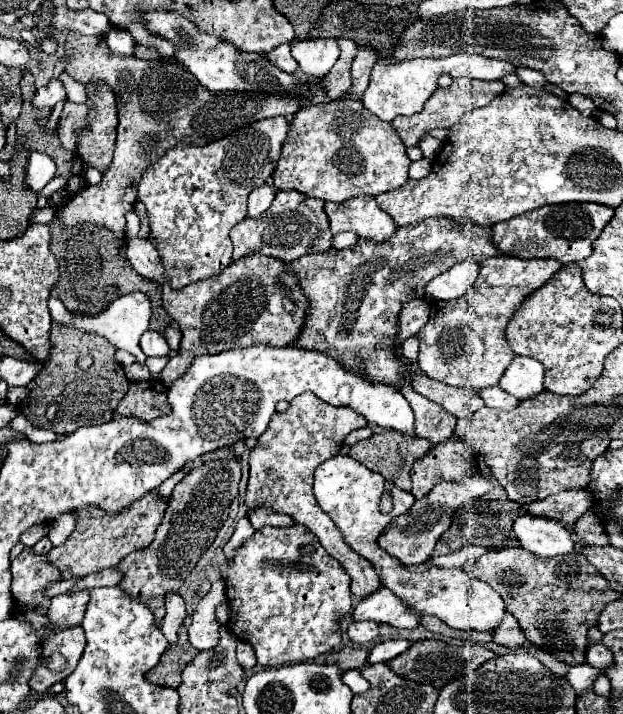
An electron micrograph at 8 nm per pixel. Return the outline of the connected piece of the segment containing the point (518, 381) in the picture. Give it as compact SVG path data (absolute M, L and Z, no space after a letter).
M518 356L502 376L502 390L516 396L518 400L534 398L544 390L544 370L538 360L528 356Z

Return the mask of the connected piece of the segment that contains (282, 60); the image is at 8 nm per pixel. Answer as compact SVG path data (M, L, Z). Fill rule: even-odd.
M280 44L280 46L272 48L266 56L268 56L268 60L270 60L274 66L278 66L280 70L284 70L284 72L288 72L288 74L296 74L298 64L296 64L296 60L294 60L292 54L290 54L290 44Z

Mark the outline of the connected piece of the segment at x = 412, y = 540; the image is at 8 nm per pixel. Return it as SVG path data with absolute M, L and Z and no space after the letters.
M474 476L470 482L454 482L454 484L452 482L438 482L430 490L428 496L414 502L414 508L410 508L410 514L406 512L406 514L392 520L392 524L378 538L378 546L382 546L384 552L392 554L404 566L422 564L424 560L430 558L438 538L448 530L454 510L458 506L462 506L464 502L490 492L492 488L494 488L494 484L482 476Z

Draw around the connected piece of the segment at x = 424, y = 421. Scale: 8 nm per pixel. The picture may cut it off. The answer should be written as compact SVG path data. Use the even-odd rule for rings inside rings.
M408 376L402 378L400 392L404 394L404 398L410 402L412 410L414 410L416 436L428 438L432 442L432 446L436 446L438 442L442 442L442 440L446 440L454 434L456 418L452 414L448 414L442 406L438 406L432 400L416 394L412 390L412 384L410 384Z

